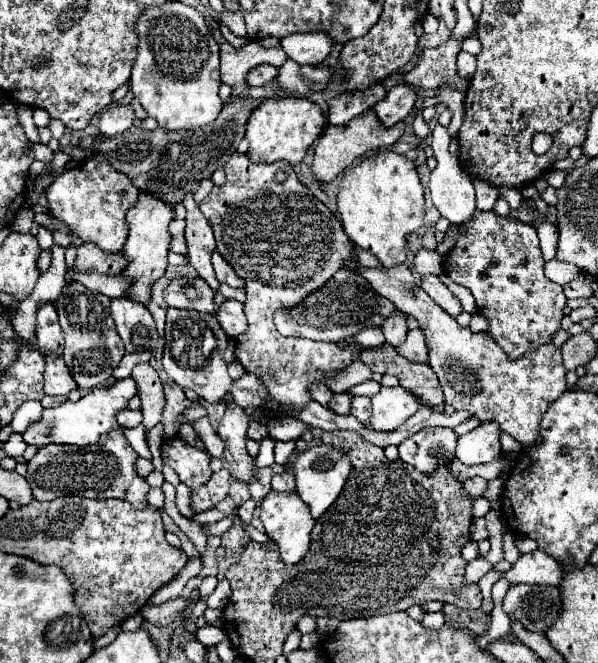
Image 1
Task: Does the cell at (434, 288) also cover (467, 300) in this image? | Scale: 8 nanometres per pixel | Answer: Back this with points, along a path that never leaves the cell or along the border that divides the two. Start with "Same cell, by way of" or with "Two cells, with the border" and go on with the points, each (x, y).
Two cells, with the border (439, 276), (442, 283), (444, 283), (444, 285), (448, 287), (448, 289), (459, 299), (459, 301), (461, 301), (463, 312)

